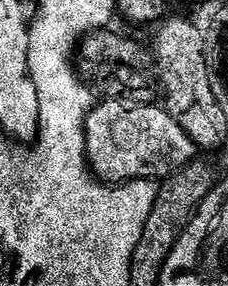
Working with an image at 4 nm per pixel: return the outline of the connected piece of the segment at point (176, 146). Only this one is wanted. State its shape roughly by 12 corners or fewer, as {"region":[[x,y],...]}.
{"region":[[102,100],[86,160],[103,184],[164,180],[195,142],[156,104]]}

